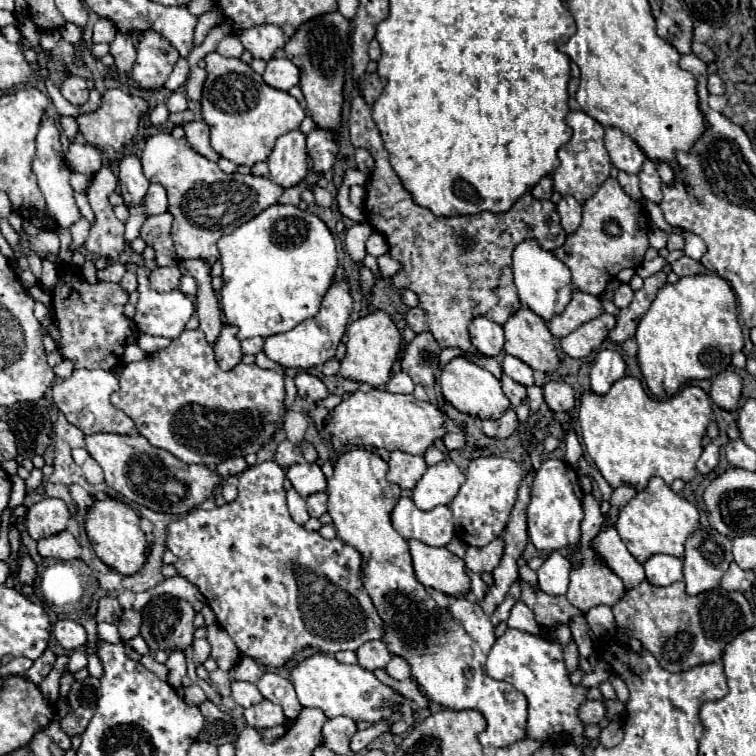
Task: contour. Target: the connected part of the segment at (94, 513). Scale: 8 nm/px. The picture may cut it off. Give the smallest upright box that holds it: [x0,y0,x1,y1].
[84,500,146,576]

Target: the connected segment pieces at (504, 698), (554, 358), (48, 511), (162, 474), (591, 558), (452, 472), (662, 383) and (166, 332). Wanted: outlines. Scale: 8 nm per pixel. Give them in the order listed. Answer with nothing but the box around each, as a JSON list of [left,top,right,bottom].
[[328,448,528,748],[504,306,558,372],[26,498,70,540],[86,434,218,514],[566,544,626,612],[412,460,466,510],[636,274,744,398],[125,263,194,338]]

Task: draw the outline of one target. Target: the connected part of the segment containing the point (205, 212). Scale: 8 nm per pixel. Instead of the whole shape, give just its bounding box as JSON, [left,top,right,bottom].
[140,132,284,266]

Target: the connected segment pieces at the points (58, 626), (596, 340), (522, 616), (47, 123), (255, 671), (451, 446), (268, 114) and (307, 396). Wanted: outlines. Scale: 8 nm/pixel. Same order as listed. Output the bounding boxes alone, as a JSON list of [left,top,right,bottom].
[[54,620,86,650],[560,312,616,358],[508,600,542,636],[32,120,80,228],[234,656,264,682],[444,428,466,450],[202,52,306,166],[294,372,328,402]]

